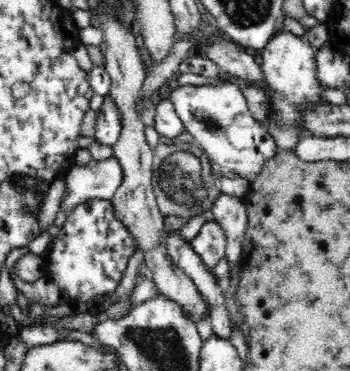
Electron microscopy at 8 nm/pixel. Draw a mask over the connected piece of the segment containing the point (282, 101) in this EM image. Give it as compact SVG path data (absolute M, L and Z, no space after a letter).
M278 30L270 37L269 42L261 53L261 68L269 86L275 90L270 98L274 104L277 122L285 124L299 124L301 109L309 103L321 103L323 98L323 85L318 81L316 74L316 49L304 36L297 37L291 31Z

